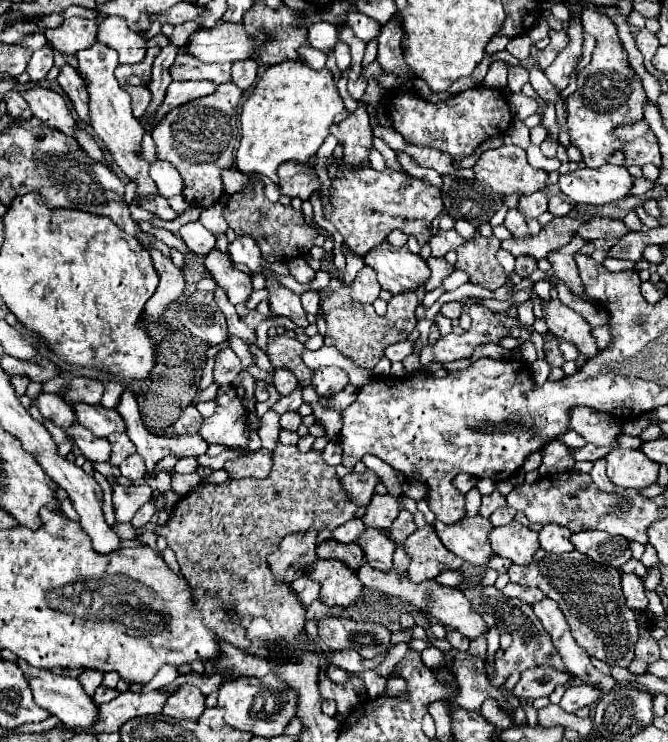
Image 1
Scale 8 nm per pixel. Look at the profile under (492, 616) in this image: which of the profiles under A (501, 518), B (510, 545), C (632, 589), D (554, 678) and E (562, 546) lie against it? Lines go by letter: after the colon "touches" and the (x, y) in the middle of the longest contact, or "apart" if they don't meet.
A: apart
B: apart
C: apart
D: touches (545, 666)
E: apart

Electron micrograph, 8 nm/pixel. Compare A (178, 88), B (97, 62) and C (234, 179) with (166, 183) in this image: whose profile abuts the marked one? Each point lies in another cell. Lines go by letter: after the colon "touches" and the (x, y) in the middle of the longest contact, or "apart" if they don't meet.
A: apart
B: touches (152, 178)
C: apart

